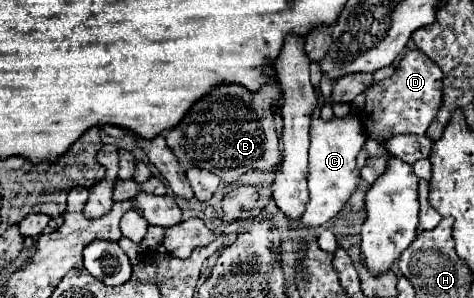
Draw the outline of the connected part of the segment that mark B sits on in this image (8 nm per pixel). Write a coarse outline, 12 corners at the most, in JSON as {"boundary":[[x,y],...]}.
{"boundary":[[215,85],[165,133],[183,167],[221,187],[277,169],[281,91]]}

